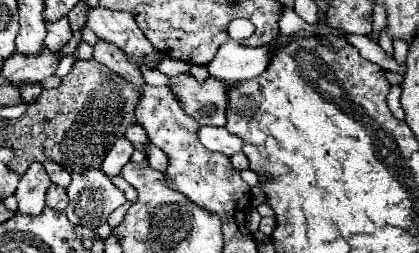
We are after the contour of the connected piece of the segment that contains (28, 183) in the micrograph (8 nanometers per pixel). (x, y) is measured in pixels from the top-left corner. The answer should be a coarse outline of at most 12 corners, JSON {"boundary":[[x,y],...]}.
{"boundary":[[32,163],[16,189],[18,211],[40,215],[50,179]]}

